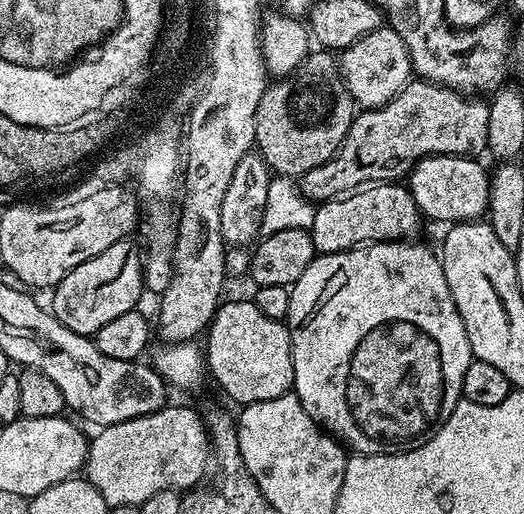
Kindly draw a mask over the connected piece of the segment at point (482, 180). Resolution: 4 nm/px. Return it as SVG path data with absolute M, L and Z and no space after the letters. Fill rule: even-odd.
M428 155L416 162L416 166L407 176L406 186L411 191L416 207L425 220L437 219L438 222L444 223L443 225L451 225L479 220L487 212L490 175L486 167L484 171L483 165L475 163L476 161L475 158L466 155Z

